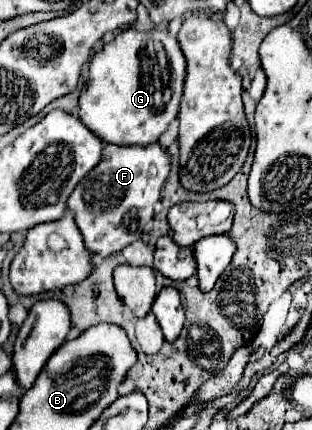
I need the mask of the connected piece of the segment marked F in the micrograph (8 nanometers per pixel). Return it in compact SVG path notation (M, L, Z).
M160 144L104 146L98 166L80 180L68 198L68 208L74 212L76 226L90 252L110 256L142 236L144 226L154 216L154 204L160 200L160 190L170 174L170 162L170 152Z

